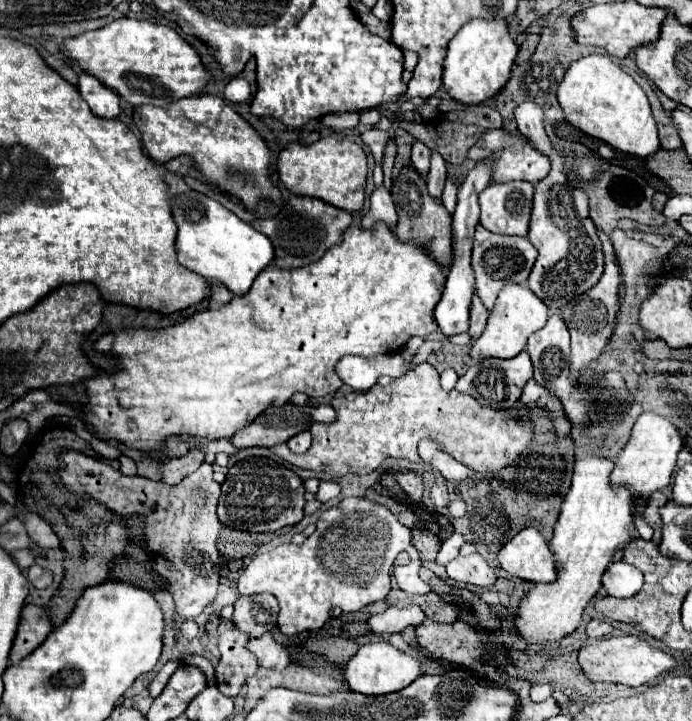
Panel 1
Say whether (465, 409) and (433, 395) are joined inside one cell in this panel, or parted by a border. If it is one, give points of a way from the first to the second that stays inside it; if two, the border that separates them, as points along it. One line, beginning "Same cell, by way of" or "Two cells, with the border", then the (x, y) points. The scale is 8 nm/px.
Same cell, by way of (448, 409)

